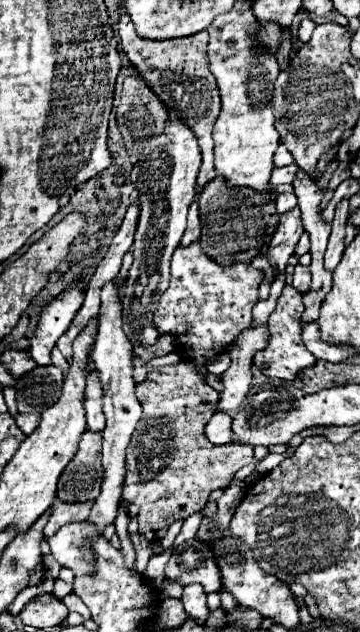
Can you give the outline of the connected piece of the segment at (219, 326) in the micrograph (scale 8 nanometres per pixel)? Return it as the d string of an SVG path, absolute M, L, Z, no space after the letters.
M199 241L177 247L171 257L171 283L161 295L153 317L159 335L175 337L175 353L185 361L207 365L217 355L225 353L235 337L251 325L251 309L259 301L259 285L263 271L251 263L219 265L213 263L201 249Z

